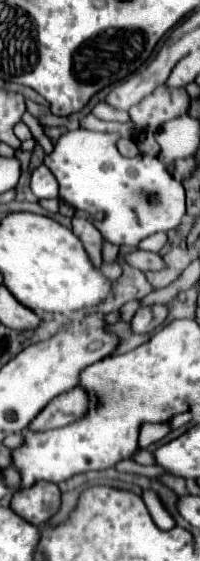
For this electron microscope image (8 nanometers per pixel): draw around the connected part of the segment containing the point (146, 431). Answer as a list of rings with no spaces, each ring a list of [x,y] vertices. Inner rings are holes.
[[[161,422],[161,424],[143,424],[141,428],[141,434],[139,434],[139,446],[141,448],[147,448],[149,444],[161,440],[167,432],[171,430],[171,424],[169,422]]]

